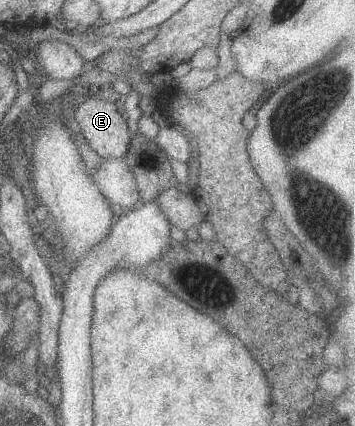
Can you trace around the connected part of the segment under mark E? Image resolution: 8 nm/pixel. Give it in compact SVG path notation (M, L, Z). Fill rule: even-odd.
M98 96L87 97L77 105L74 117L85 140L101 159L121 158L127 154L131 134L117 99L106 101Z

